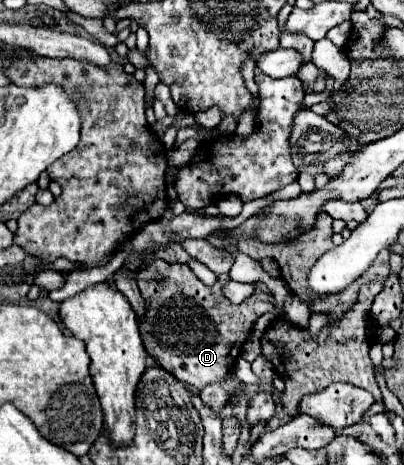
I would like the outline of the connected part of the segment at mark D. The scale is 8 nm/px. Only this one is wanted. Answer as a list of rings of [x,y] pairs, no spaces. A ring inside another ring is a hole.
[[[154,260],[144,268],[144,286],[140,286],[146,300],[144,330],[140,330],[144,346],[164,370],[198,392],[208,384],[226,378],[228,368],[230,372],[234,370],[232,366],[236,364],[254,322],[276,304],[270,294],[262,292],[260,282],[244,304],[232,304],[222,294],[228,280],[228,274],[220,274],[214,286],[206,286],[186,264],[168,264],[164,260]],[[158,276],[164,276],[164,282],[156,282]]]

